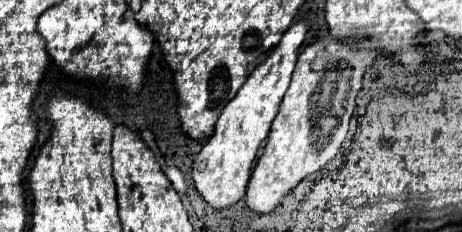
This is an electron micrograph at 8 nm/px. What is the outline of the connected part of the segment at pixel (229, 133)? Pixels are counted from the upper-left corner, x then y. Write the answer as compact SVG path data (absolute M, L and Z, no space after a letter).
M301 19L291 25L291 29L283 35L275 51L247 77L245 85L239 89L235 99L229 101L229 105L225 105L213 137L195 157L191 171L195 189L213 209L217 211L229 209L243 199L247 181L251 177L253 161L257 157L261 143L269 135L271 123L279 111L279 103L289 87L291 73L297 61L297 51L305 39L305 33L307 33L307 19Z

